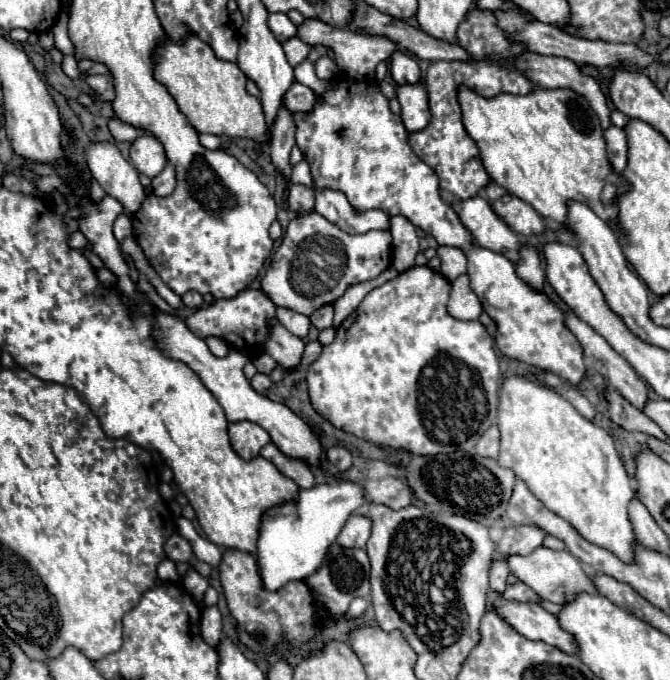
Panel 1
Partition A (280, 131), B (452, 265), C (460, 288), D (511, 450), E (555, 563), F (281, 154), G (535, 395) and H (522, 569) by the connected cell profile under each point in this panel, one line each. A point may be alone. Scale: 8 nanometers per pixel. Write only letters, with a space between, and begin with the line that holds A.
A F
B
C
D G
E H

